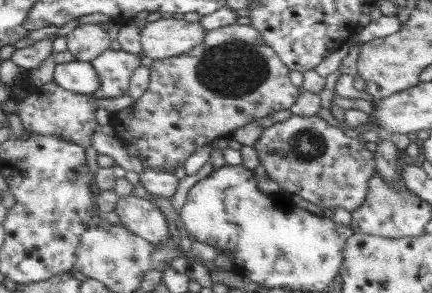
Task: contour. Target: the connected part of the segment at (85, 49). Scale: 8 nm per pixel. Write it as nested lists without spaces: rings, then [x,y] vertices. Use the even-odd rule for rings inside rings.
[[[98,24],[78,25],[65,37],[68,49],[79,61],[91,62],[109,51],[114,32],[103,30]]]

